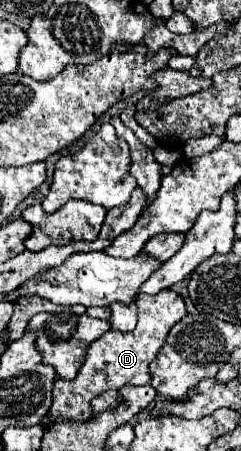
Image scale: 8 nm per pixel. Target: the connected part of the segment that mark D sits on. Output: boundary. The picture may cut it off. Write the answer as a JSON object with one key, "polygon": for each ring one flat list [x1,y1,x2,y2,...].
{"polygon":[[162,290,154,296,140,294,136,300,136,306,138,306,138,326,134,328,134,332,122,334,122,332,108,330,104,336,100,336,96,342,90,344,84,366,80,368,74,380,60,380,60,378,54,380,54,388,52,388,54,402,48,412,52,420,90,422,94,418,90,402,98,394,106,390,120,390,128,384,134,384,134,386,150,384,152,376,148,372,148,364,164,346,164,338,168,336,170,328,182,316,186,316,186,308,184,308,184,300,172,290]]}

